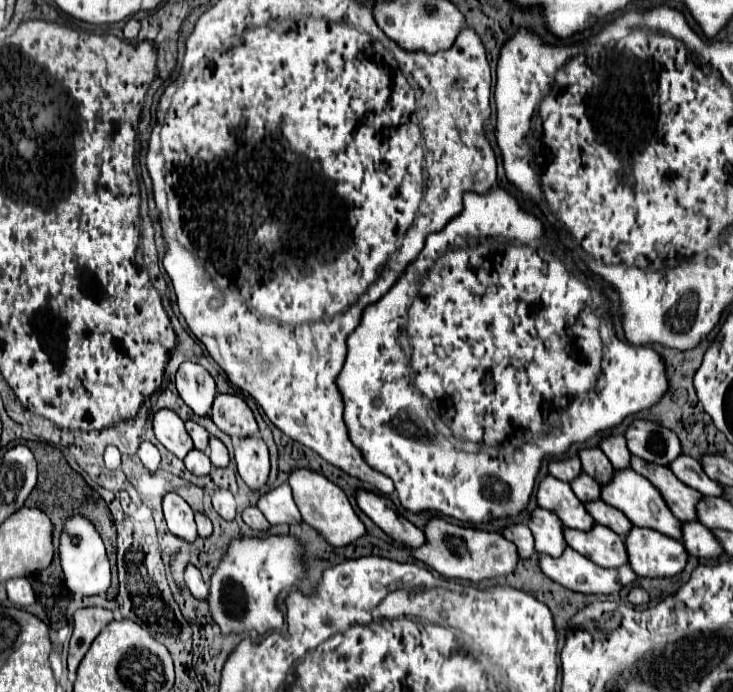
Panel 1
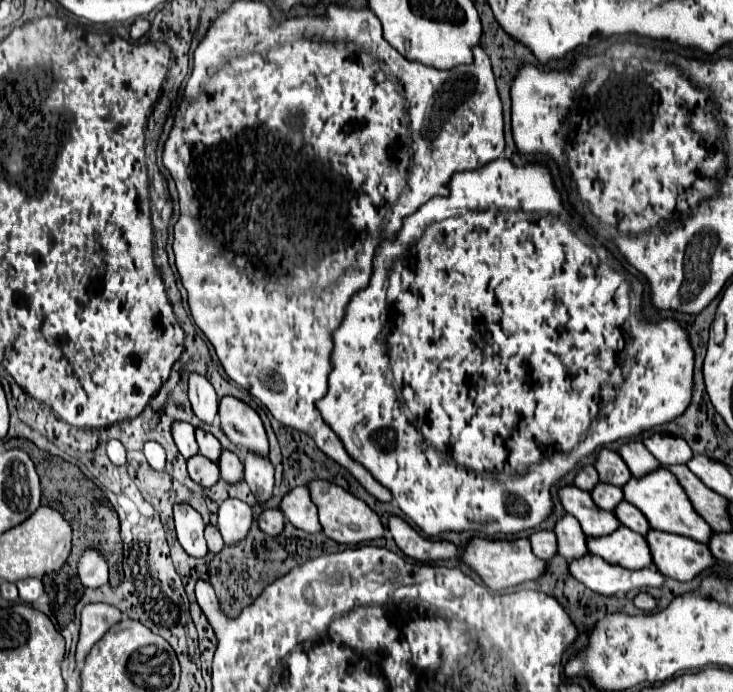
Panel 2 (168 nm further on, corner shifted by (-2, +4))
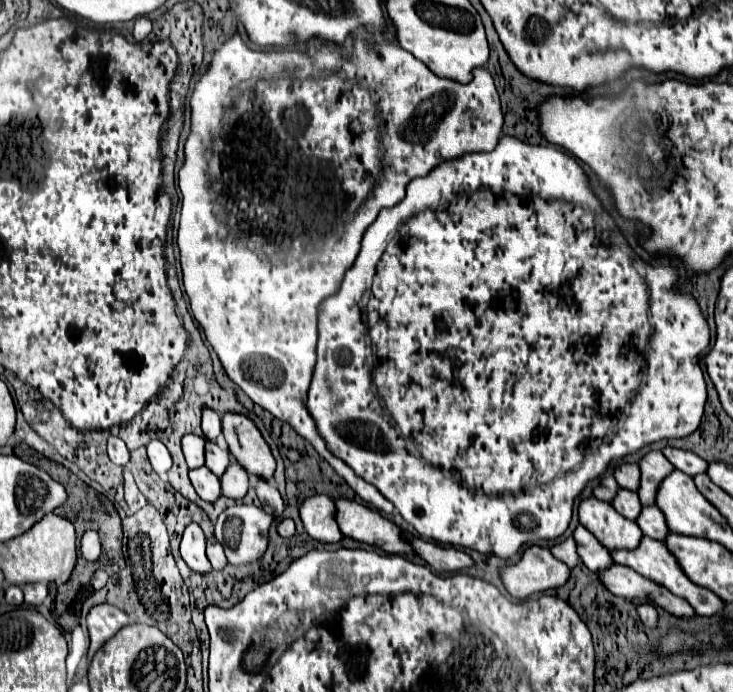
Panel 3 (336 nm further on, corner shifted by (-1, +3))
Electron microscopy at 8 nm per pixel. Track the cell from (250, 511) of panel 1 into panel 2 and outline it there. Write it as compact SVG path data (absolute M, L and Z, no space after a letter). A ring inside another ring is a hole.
M264 510L262 516L258 518L260 530L264 530L268 536L278 536L284 530L286 518L280 510Z

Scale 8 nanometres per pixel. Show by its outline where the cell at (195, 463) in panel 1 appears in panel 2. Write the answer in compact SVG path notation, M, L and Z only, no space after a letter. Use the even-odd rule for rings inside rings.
M196 454L188 460L188 474L202 488L212 488L220 480L218 464L208 462L208 458L204 458L202 454Z

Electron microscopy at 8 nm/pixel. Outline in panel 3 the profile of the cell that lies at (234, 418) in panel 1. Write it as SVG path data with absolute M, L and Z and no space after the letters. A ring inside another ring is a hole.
M239 413L223 415L223 435L233 457L251 475L271 479L275 471L275 459L267 441L263 439L257 425Z

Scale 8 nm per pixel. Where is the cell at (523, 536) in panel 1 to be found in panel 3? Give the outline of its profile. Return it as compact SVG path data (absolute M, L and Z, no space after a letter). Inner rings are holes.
M569 537L563 543L555 543L551 549L551 555L555 555L555 559L563 561L567 567L575 567L579 563L577 551L575 551L575 541Z

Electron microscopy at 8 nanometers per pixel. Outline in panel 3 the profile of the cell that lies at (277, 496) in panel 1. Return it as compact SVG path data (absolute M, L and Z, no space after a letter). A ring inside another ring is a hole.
M311 495L303 499L299 507L299 515L309 537L325 543L335 543L343 535L335 523L335 505L327 495Z

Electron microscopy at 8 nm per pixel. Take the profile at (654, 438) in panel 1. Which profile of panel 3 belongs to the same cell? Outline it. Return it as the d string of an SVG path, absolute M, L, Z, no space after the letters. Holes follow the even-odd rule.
M665 447L661 453L669 459L669 463L675 469L679 469L679 471L691 475L691 477L697 475L697 473L705 473L707 471L707 461L703 461L701 457L697 457L691 451L683 451L683 449L675 449L675 447Z

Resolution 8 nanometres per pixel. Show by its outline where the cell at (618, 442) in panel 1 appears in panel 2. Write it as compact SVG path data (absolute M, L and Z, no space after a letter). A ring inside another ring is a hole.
M638 440L638 444L636 442L624 444L618 452L624 458L624 462L628 464L630 472L634 474L634 478L642 478L644 474L650 474L650 472L660 468L660 462L656 458L652 458L648 448L640 440Z

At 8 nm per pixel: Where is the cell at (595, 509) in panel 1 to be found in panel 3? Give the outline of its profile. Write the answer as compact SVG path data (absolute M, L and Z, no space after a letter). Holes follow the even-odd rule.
M645 505L643 511L639 513L639 519L635 519L635 523L643 531L643 535L647 535L651 539L663 541L665 535L669 533L669 529L665 525L665 519L663 519L663 513L657 507L653 507L653 505L649 505L649 507Z

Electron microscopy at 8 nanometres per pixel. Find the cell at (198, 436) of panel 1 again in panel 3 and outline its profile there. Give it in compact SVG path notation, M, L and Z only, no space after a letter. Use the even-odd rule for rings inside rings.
M207 441L207 443L205 443L205 465L207 465L217 477L221 477L223 471L227 469L227 465L229 465L229 455L227 455L227 451L219 449L219 445L217 445L215 441Z

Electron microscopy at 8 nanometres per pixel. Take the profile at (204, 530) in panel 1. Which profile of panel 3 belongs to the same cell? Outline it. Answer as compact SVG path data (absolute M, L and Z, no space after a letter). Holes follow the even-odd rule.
M215 537L207 539L207 557L209 557L213 569L223 569L227 565L227 557L223 553L223 545Z

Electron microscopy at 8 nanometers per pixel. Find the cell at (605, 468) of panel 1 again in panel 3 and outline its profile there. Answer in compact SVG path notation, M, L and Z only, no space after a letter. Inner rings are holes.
M635 463L617 465L613 469L613 475L615 475L619 487L629 489L629 491L637 491L637 487L639 487L639 467Z

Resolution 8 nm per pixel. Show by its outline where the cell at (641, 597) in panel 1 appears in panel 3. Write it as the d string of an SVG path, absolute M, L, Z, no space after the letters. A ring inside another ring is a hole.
M641 603L641 605L637 607L637 611L639 611L639 617L641 617L641 621L643 621L645 625L653 627L653 625L657 623L657 609L655 609L653 603Z

